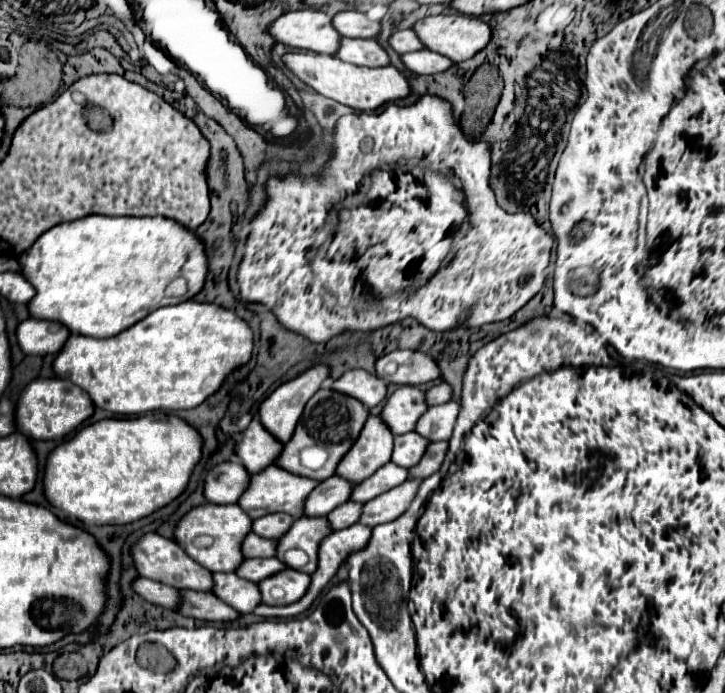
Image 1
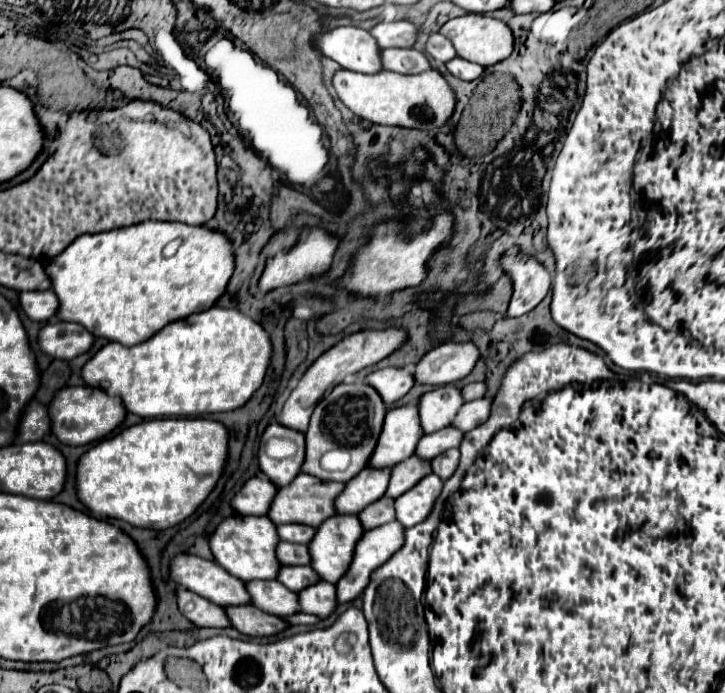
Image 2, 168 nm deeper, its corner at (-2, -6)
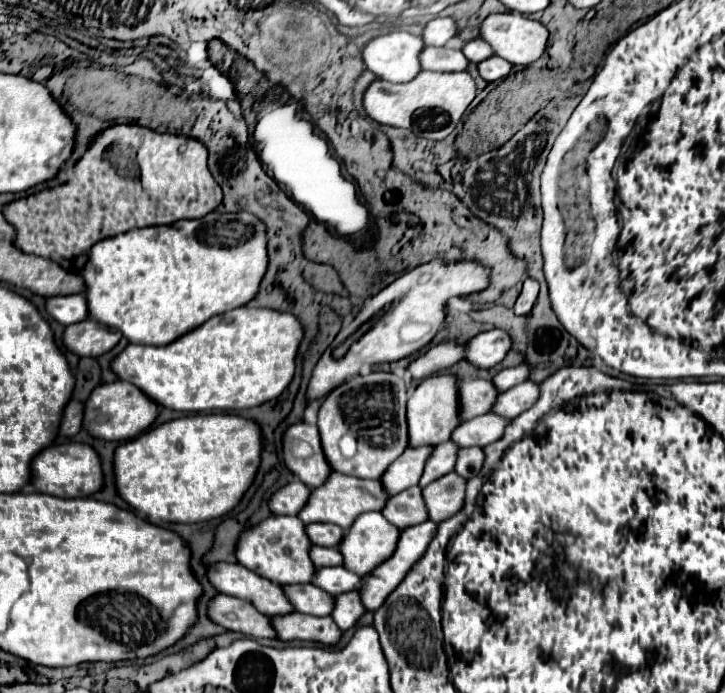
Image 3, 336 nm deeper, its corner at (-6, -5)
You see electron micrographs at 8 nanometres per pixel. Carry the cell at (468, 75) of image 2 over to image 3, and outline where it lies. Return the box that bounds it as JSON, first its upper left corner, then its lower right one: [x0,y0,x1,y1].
[479,56,515,82]

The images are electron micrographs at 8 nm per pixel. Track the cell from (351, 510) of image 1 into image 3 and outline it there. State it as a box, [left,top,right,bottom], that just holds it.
[383,486,427,528]

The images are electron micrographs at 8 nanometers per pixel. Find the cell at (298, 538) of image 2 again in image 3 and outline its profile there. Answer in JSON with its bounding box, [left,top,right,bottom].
[307,524,345,546]

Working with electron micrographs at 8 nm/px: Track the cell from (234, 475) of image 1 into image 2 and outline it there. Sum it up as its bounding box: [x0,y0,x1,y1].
[231,475,275,515]

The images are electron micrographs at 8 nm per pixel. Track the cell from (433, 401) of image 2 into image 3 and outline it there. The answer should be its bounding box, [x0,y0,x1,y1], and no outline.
[459,380,499,420]

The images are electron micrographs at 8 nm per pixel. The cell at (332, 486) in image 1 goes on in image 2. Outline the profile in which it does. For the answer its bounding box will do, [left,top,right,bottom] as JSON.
[335,469,389,515]

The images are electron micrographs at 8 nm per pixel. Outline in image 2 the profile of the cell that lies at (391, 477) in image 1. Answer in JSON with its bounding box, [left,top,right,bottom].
[385,457,431,499]

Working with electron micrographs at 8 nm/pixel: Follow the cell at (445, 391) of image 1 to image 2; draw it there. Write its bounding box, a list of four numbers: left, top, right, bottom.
[461,383,485,401]

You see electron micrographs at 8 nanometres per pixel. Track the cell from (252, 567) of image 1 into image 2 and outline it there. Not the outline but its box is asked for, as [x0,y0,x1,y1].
[277,565,319,591]

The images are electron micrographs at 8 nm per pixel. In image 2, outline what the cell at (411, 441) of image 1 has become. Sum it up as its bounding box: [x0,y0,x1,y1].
[415,427,463,461]

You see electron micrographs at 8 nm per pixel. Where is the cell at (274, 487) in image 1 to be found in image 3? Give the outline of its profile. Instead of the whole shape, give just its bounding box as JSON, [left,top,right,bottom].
[299,472,391,530]

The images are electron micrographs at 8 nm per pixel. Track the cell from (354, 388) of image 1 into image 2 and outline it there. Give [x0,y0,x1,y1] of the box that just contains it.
[365,369,413,409]

